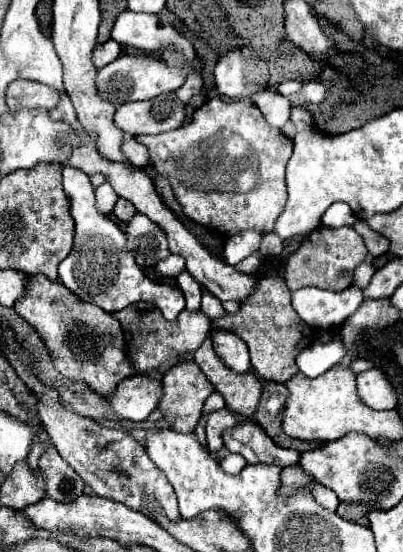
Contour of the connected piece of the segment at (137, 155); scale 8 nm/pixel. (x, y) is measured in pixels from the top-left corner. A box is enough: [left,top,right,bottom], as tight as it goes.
[122,134,150,168]

